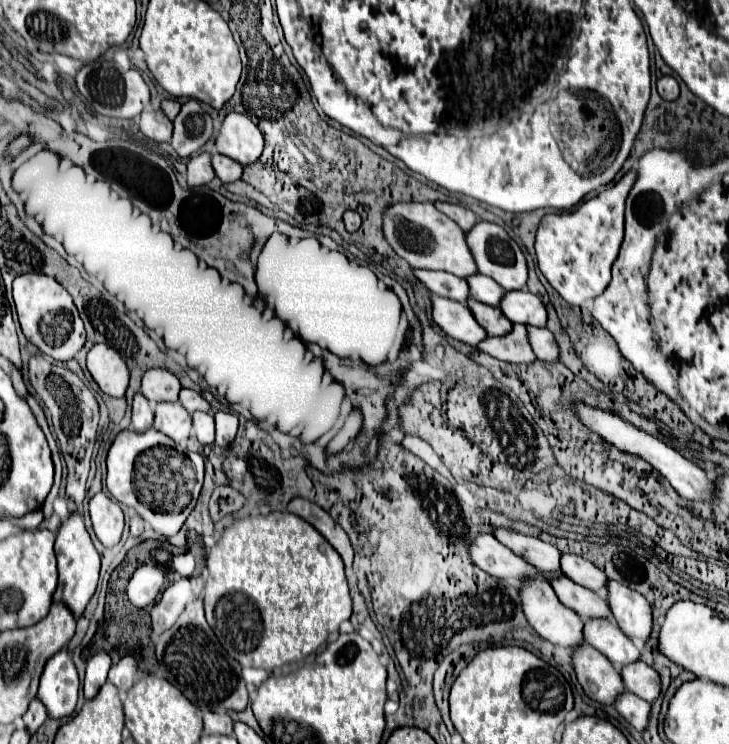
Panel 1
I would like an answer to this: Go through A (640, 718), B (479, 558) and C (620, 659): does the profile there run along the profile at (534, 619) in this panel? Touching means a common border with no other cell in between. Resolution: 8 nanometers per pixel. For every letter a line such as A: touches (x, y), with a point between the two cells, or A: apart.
A: apart
B: touches (529, 576)
C: touches (582, 632)

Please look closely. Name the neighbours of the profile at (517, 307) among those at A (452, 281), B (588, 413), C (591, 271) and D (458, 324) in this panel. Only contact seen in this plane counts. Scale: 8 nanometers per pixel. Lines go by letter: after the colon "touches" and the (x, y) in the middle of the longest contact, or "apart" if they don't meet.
A: apart
B: apart
C: apart
D: apart

